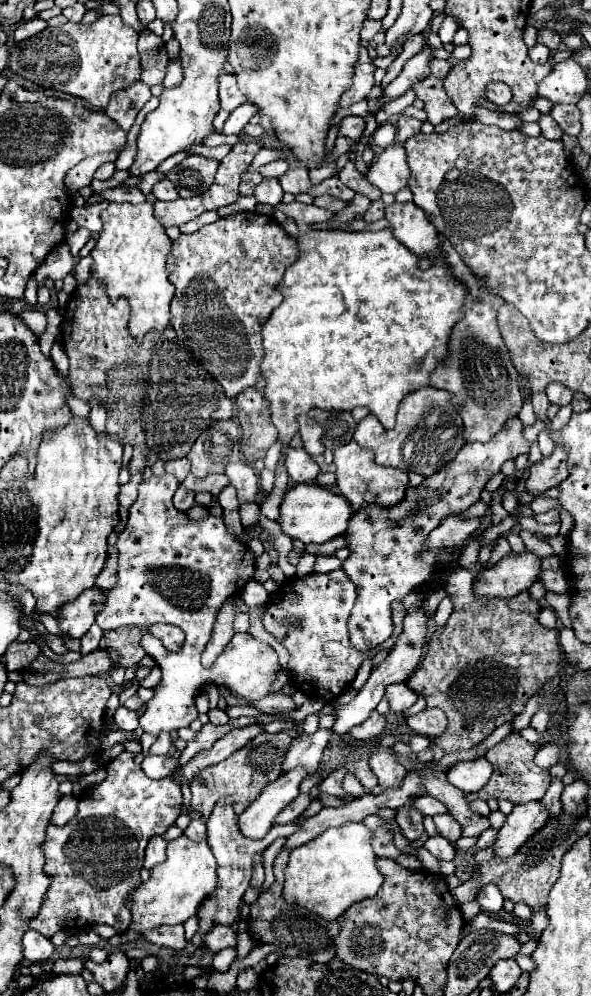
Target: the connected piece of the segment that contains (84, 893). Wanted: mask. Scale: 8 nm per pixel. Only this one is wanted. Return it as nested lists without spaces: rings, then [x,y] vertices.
[[[124,751],[122,755],[118,755],[114,761],[110,761],[108,765],[106,765],[106,779],[100,783],[100,785],[96,785],[96,787],[92,787],[88,793],[84,793],[82,795],[82,801],[80,801],[80,815],[82,817],[86,817],[86,819],[104,819],[104,817],[114,817],[116,821],[82,821],[84,823],[84,831],[80,831],[80,829],[74,829],[74,823],[72,823],[72,829],[66,825],[66,831],[70,831],[70,833],[62,833],[62,827],[54,827],[54,825],[48,825],[48,829],[46,829],[46,839],[44,839],[44,857],[46,857],[46,863],[44,863],[44,869],[46,869],[46,875],[50,877],[50,889],[46,891],[46,897],[44,897],[44,903],[42,903],[42,913],[38,913],[38,919],[34,919],[34,921],[30,921],[30,929],[34,929],[34,931],[38,931],[38,933],[42,933],[44,937],[52,937],[56,931],[64,931],[64,929],[70,929],[70,927],[80,927],[80,925],[90,925],[90,923],[106,923],[106,925],[112,925],[118,933],[124,933],[126,929],[128,929],[128,925],[130,925],[130,921],[132,921],[132,913],[130,913],[130,909],[126,907],[126,901],[128,901],[128,897],[140,887],[140,869],[142,869],[142,863],[144,863],[144,849],[146,849],[146,845],[148,845],[148,841],[150,841],[150,837],[154,837],[154,835],[164,835],[166,833],[166,829],[170,827],[170,825],[174,825],[174,821],[176,821],[176,817],[180,815],[180,807],[182,807],[182,791],[180,791],[180,785],[172,779],[172,777],[166,777],[166,779],[150,779],[150,777],[146,777],[144,775],[144,771],[140,769],[140,765],[134,761],[134,755],[132,753],[128,753],[128,751]]]

